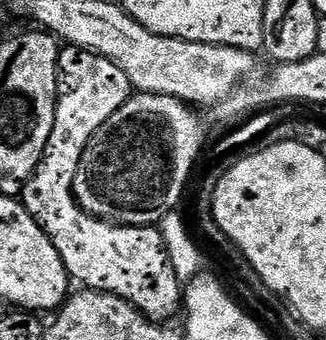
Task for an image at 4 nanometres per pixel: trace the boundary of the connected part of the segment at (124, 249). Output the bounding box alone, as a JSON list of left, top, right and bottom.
[21,46,185,321]

